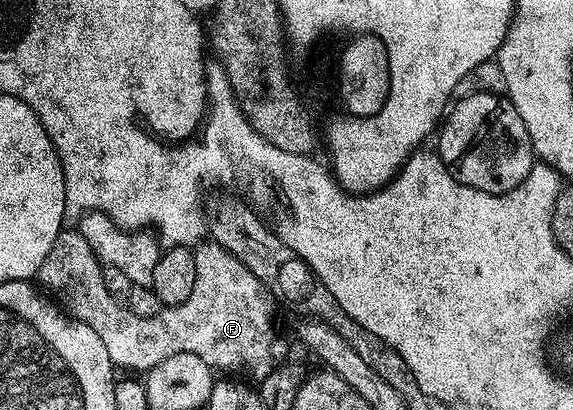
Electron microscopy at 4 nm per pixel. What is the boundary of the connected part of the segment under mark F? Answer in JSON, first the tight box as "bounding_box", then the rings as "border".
{"bounding_box":[36,228,276,380],"border":[[[64,228],[60,231],[56,236],[56,244],[52,244],[48,256],[44,256],[44,264],[38,270],[36,278],[37,281],[42,281],[41,289],[53,295],[65,313],[77,322],[88,324],[88,328],[92,328],[92,332],[100,336],[100,341],[104,343],[104,348],[108,348],[108,356],[115,367],[127,366],[130,370],[148,372],[156,364],[160,364],[160,360],[168,360],[168,356],[191,354],[200,356],[200,360],[204,360],[204,364],[208,364],[215,371],[235,370],[233,373],[238,376],[251,374],[255,380],[265,378],[272,369],[269,345],[276,337],[276,331],[270,323],[270,312],[266,308],[267,295],[260,289],[258,277],[240,260],[236,260],[236,256],[227,252],[219,242],[203,241],[194,250],[194,255],[196,256],[196,284],[192,284],[192,296],[188,296],[184,304],[165,307],[151,318],[136,316],[129,306],[119,299],[118,303],[110,295],[109,288],[102,283],[102,273],[104,273],[102,263],[92,252],[88,240],[84,240],[84,236],[76,228]]]}

